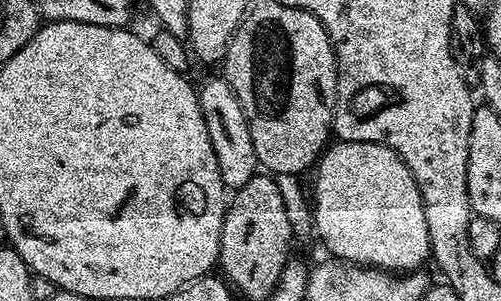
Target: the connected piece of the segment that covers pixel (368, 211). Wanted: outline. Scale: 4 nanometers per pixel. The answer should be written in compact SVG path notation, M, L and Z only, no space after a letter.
M342 140L333 142L326 147L321 153L316 165L317 185L314 186L313 192L311 188L311 207L313 210L313 223L315 225L316 239L321 239L325 243L325 248L330 257L349 261L352 264L360 264L371 268L388 270L393 274L410 273L422 267L424 260L430 259L429 235L427 234L427 218L423 218L423 202L419 194L419 186L415 182L415 178L411 174L411 170L403 161L395 155L390 148L382 144L360 144L359 142L351 142L350 140Z

